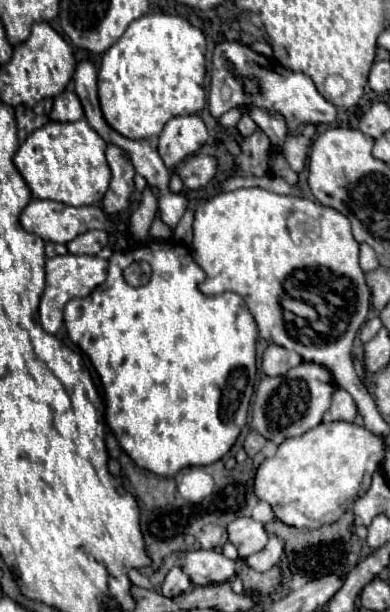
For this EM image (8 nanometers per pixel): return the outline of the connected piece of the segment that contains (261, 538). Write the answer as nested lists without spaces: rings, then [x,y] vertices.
[[[237,518],[227,526],[229,542],[239,550],[239,558],[259,552],[267,544],[267,532],[261,522],[253,518]]]

